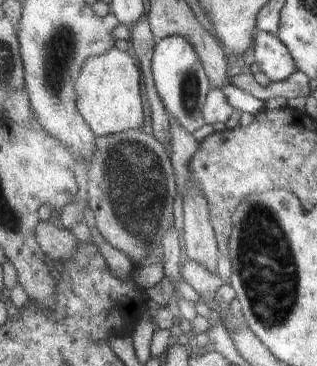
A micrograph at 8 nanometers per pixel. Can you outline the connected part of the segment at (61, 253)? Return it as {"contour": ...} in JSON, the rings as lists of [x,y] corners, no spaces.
{"contour":[[[43,221],[38,224],[36,234],[43,252],[52,260],[63,263],[75,256],[79,241],[69,229],[61,230]]]}

